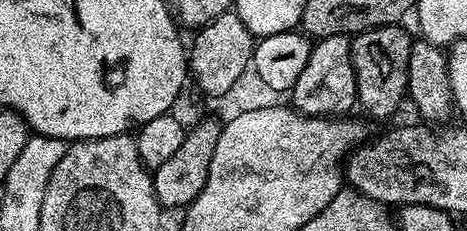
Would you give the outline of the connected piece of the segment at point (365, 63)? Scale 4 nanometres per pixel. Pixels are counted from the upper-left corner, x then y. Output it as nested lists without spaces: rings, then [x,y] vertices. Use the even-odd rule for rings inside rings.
[[[394,24],[391,26],[376,26],[375,28],[371,28],[367,32],[363,32],[362,34],[356,35],[352,39],[353,47],[351,48],[351,60],[353,61],[353,67],[355,68],[355,84],[357,85],[357,106],[360,109],[365,109],[367,113],[370,114],[373,118],[389,118],[393,113],[396,112],[397,109],[401,106],[401,101],[404,103],[407,98],[407,91],[409,89],[409,85],[407,84],[407,60],[411,56],[411,44],[414,39],[411,35],[408,34],[407,31],[404,30],[404,25]]]

